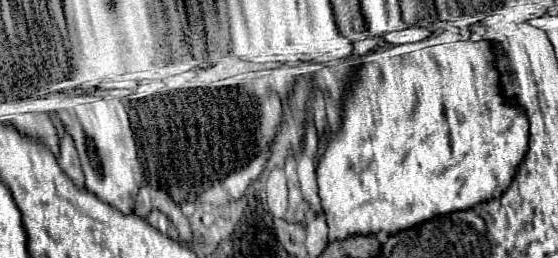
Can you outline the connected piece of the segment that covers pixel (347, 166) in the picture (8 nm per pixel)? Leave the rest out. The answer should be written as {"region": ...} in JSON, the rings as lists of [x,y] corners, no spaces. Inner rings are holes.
{"region":[[[446,24],[443,28],[435,29],[427,39],[417,43],[390,45],[377,47],[369,57],[369,61],[363,61],[351,71],[351,93],[343,101],[343,113],[341,113],[341,127],[329,141],[323,157],[317,165],[317,187],[319,187],[319,201],[321,201],[321,213],[325,215],[327,227],[329,227],[329,241],[341,241],[343,237],[351,237],[351,233],[367,233],[377,235],[379,231],[385,233],[399,233],[403,229],[411,229],[423,221],[429,221],[437,215],[447,215],[455,211],[471,209],[479,203],[491,201],[499,197],[507,185],[511,183],[519,161],[523,159],[527,151],[527,137],[529,137],[529,123],[521,109],[515,105],[509,105],[507,99],[501,95],[499,89],[499,73],[493,65],[493,51],[487,41],[463,41],[458,28]],[[377,143],[375,157],[373,153],[367,153],[367,145]]]}

